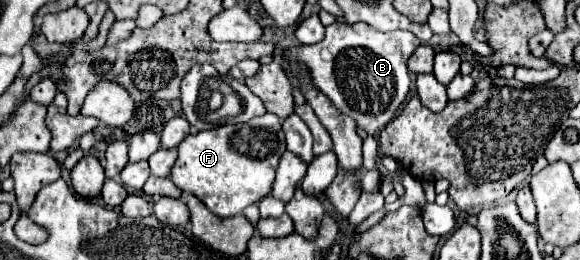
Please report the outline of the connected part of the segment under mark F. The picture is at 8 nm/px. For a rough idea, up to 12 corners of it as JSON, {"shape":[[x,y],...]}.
{"shape":[[278,116],[186,136],[170,180],[228,218],[270,194]]}

